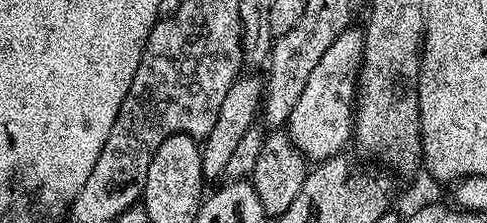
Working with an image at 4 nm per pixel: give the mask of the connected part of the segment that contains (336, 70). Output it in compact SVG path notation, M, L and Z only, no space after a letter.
M361 27L345 28L328 46L325 54L320 54L320 62L312 69L312 75L304 86L304 94L296 101L288 121L288 135L291 142L302 151L310 162L321 162L339 155L342 148L352 140L354 110L358 94L358 71L362 65Z

